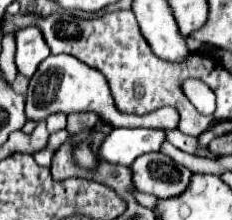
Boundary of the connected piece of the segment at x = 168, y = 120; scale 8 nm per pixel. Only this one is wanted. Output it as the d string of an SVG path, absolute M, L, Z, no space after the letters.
M48 55L34 77L26 93L26 117L32 121L42 121L50 113L76 113L76 111L96 111L100 119L112 127L154 127L154 129L178 129L178 111L172 107L160 107L148 115L126 115L114 107L112 95L108 93L108 83L100 71L84 65L72 55Z

